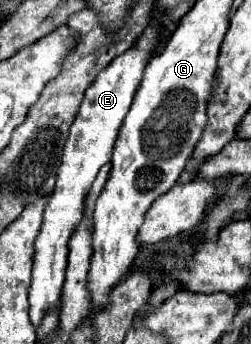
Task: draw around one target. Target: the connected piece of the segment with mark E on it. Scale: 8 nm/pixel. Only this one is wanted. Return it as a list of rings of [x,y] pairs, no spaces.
[[[152,17],[148,27],[142,31],[136,47],[128,49],[126,53],[112,59],[110,67],[104,69],[96,81],[86,89],[82,107],[70,127],[70,137],[64,145],[62,165],[58,169],[58,179],[54,193],[50,195],[44,221],[40,227],[40,235],[34,241],[34,269],[32,269],[32,285],[30,285],[30,321],[34,327],[40,325],[42,317],[58,303],[62,285],[64,285],[64,271],[68,265],[68,241],[74,229],[80,225],[84,217],[84,199],[100,171],[102,165],[110,163],[114,141],[118,137],[118,129],[132,105],[134,93],[140,87],[144,69],[154,55],[154,47],[160,37],[160,21]]]

